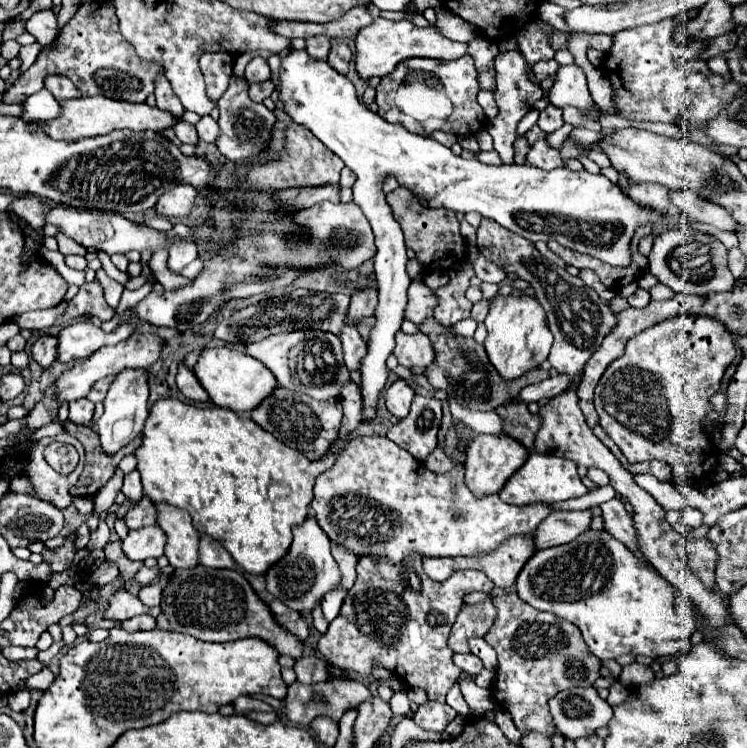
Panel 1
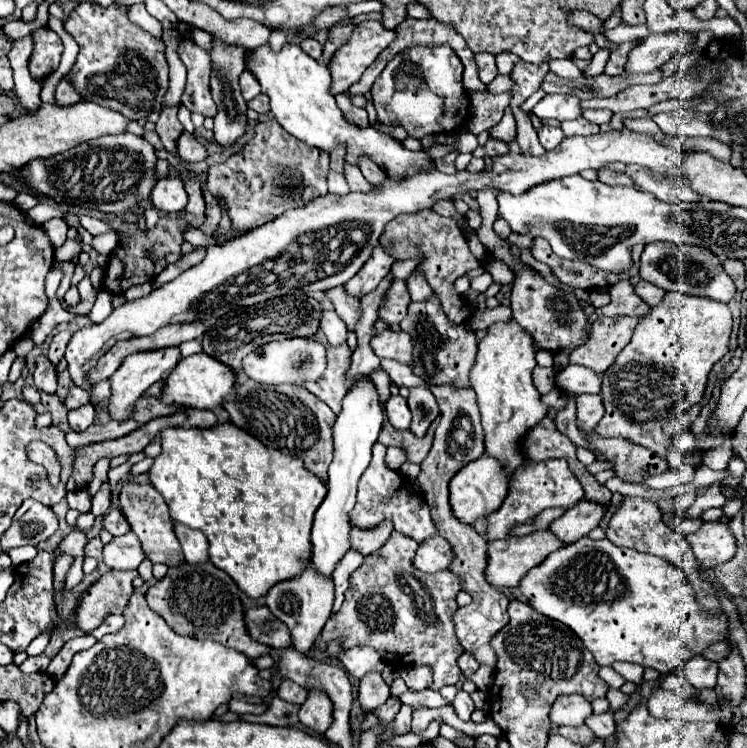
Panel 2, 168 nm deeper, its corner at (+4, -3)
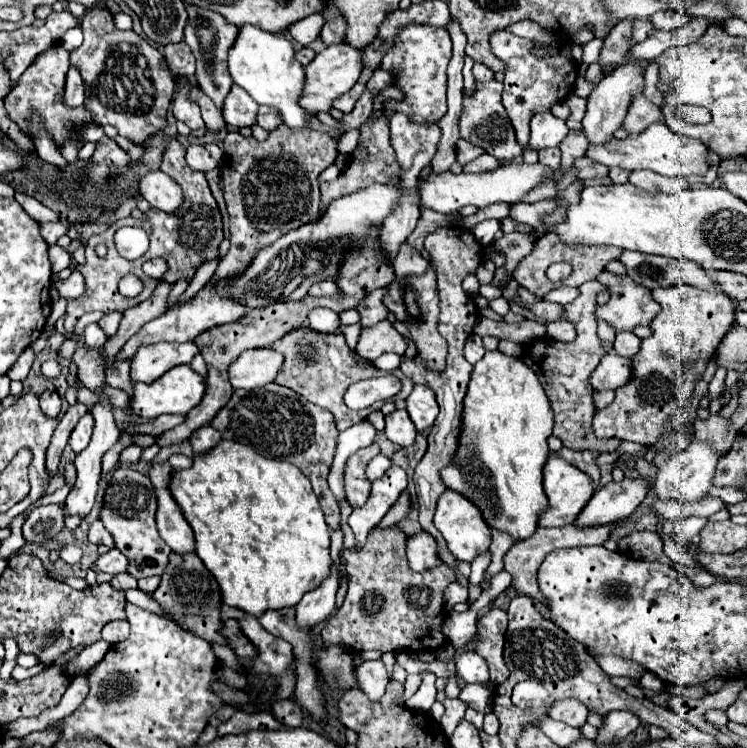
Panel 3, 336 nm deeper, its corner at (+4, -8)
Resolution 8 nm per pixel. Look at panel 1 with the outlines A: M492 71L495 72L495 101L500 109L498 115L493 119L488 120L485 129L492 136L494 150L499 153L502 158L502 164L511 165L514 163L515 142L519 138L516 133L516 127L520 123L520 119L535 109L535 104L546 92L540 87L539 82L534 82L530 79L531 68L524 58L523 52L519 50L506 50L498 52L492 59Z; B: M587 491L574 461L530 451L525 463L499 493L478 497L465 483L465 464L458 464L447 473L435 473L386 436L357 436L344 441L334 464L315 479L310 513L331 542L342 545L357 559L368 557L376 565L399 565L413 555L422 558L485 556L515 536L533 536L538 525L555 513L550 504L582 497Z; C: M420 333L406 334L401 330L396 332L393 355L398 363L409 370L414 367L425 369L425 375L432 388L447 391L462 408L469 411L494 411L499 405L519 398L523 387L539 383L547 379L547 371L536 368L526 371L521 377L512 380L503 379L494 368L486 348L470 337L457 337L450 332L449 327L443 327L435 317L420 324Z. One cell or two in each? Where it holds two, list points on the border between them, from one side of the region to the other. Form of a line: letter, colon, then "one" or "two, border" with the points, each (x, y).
A: one
B: two, border (497, 493), (503, 501), (511, 504), (532, 504), (539, 501), (549, 504)
C: two, border (420, 332), (423, 332), (429, 338), (434, 352), (433, 362), (425, 369)

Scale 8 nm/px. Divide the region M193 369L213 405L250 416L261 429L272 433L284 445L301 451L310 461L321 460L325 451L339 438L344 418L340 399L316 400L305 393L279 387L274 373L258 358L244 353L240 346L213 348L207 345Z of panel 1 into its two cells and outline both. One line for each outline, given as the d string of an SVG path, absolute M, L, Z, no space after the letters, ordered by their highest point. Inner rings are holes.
M207 345L203 348L193 369L198 381L209 393L209 400L213 402L213 405L232 409L244 416L251 415L254 409L257 409L262 401L272 396L279 386L274 373L271 373L262 361L258 361L258 358L244 353L240 346L225 345L213 348Z
M278 386L272 396L262 401L249 416L261 429L272 433L284 445L301 451L310 461L319 461L325 451L339 438L344 408L340 399L316 400L307 397L305 393Z

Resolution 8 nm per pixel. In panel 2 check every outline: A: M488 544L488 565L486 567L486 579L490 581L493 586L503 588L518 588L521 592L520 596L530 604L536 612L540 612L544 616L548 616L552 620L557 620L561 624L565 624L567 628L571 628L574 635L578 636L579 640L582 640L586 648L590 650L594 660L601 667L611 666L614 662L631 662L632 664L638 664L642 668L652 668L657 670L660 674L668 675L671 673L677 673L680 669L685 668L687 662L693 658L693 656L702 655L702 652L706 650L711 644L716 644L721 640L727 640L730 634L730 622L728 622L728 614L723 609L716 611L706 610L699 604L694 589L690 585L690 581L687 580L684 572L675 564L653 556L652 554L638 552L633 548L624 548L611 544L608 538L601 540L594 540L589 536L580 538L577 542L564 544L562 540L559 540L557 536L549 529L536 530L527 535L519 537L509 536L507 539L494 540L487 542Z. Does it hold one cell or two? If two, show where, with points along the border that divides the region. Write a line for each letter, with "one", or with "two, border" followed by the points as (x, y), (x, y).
A: two, border (564, 545), (552, 551), (531, 569), (519, 581), (518, 587)

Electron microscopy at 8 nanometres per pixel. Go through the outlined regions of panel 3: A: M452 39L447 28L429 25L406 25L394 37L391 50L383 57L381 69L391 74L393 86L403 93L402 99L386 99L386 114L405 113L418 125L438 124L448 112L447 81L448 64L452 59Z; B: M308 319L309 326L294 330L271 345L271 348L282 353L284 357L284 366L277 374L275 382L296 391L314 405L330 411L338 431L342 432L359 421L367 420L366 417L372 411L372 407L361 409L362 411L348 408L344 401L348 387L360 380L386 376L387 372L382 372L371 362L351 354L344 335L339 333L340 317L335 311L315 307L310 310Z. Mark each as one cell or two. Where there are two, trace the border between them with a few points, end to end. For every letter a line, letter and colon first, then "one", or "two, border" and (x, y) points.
A: one
B: two, border (309, 326), (321, 333), (338, 333)

